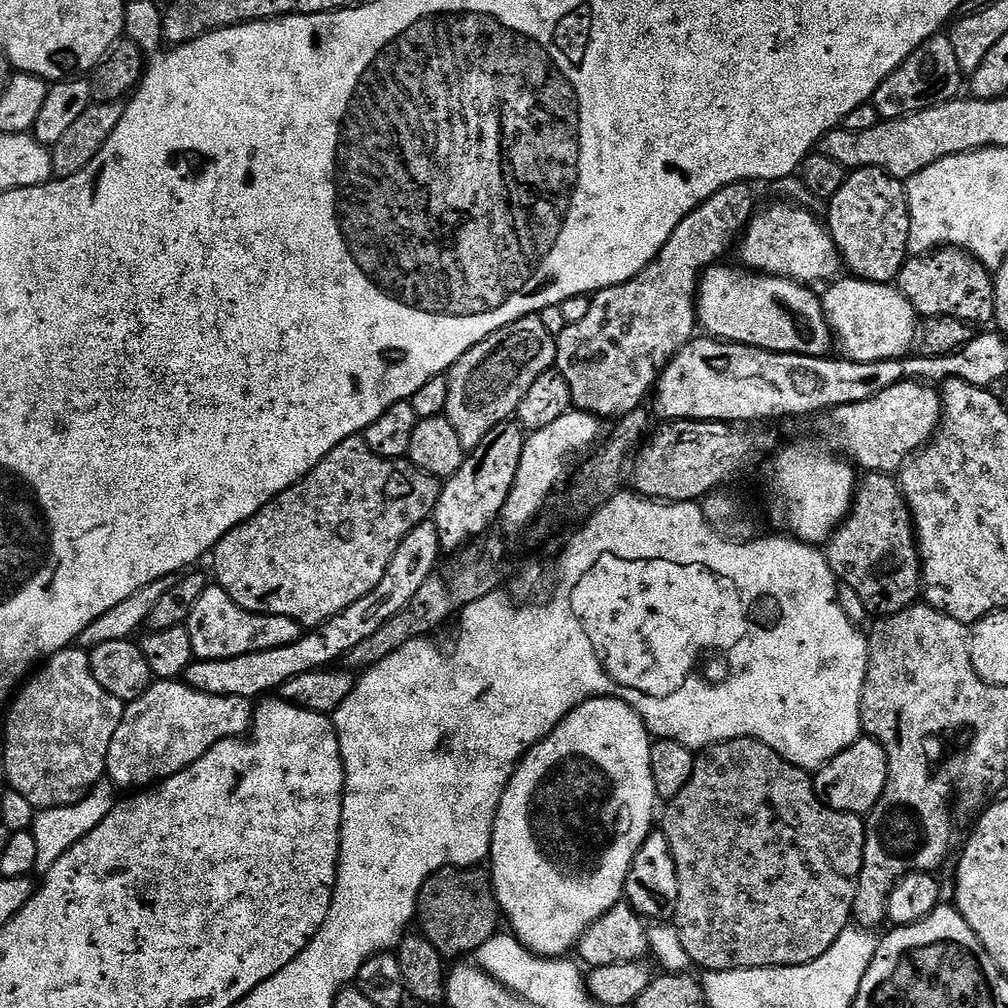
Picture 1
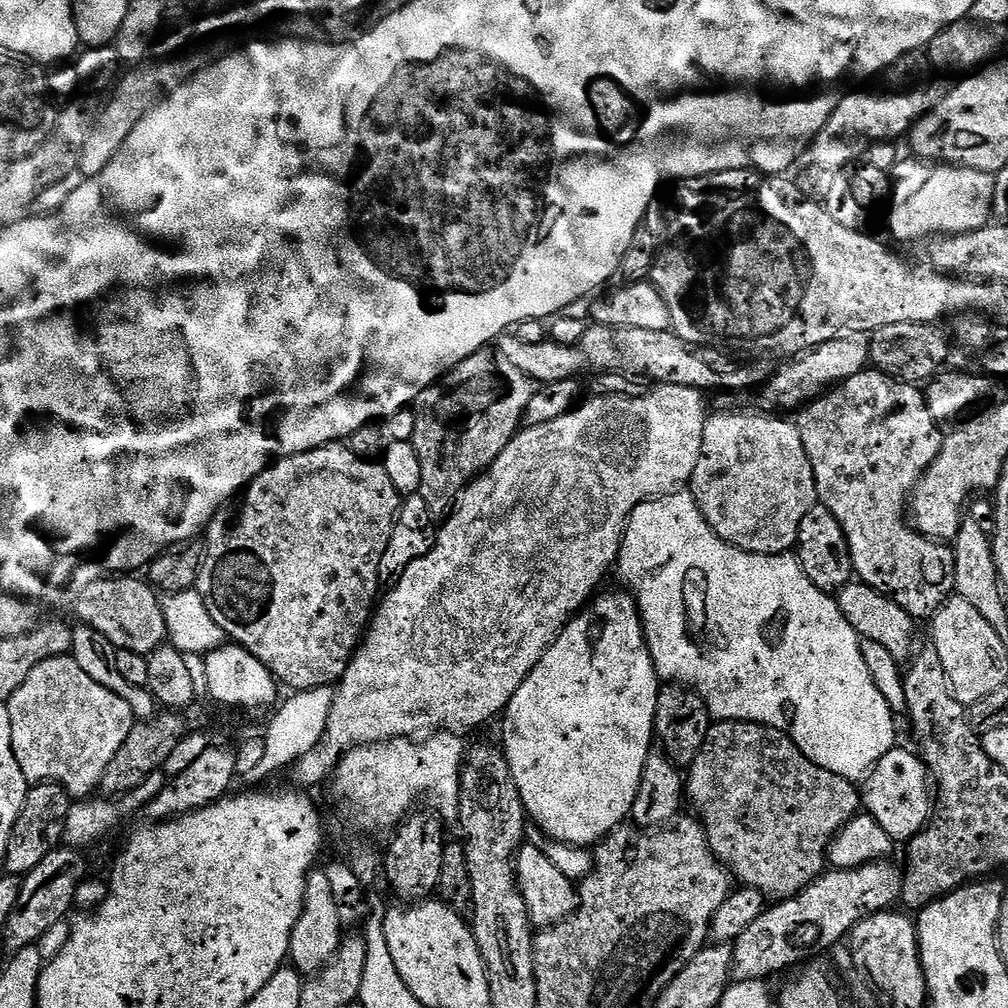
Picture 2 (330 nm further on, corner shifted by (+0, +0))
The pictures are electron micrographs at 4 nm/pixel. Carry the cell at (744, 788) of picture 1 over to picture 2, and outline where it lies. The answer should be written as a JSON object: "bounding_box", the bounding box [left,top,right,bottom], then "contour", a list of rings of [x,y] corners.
{"bounding_box":[686,720,861,902],"contour":[[[722,720],[713,723],[706,734],[706,742],[702,742],[702,750],[698,750],[698,758],[686,772],[686,796],[696,809],[695,815],[704,826],[704,833],[708,839],[710,850],[715,854],[716,859],[728,869],[733,877],[740,879],[739,883],[746,888],[758,890],[765,898],[772,902],[788,900],[791,896],[797,896],[803,888],[809,888],[813,882],[825,871],[828,847],[831,846],[833,838],[861,811],[860,788],[853,781],[842,778],[838,774],[830,774],[830,770],[822,770],[794,742],[785,732],[771,728],[765,724],[755,724],[745,720]]]}

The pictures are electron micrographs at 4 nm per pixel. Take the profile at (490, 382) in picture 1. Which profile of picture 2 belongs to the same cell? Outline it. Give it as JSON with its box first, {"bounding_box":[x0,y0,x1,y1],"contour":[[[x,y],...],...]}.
{"bounding_box":[411,350,537,517],"contour":[[[481,350],[449,368],[415,400],[416,421],[411,442],[414,450],[418,450],[418,462],[422,462],[422,486],[418,495],[426,498],[426,506],[430,506],[433,517],[443,517],[455,505],[460,493],[477,476],[487,472],[498,454],[506,450],[517,432],[521,431],[524,411],[526,406],[530,406],[530,398],[534,398],[537,387],[535,380],[514,370],[495,351]]]}

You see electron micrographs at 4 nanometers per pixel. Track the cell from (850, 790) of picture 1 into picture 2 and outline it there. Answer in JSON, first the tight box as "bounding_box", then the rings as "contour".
{"bounding_box":[860,746,934,841],"contour":[[[903,746],[892,748],[864,777],[860,803],[863,811],[890,834],[892,841],[912,840],[928,827],[934,815],[934,788],[924,761],[915,751],[907,752]]]}

